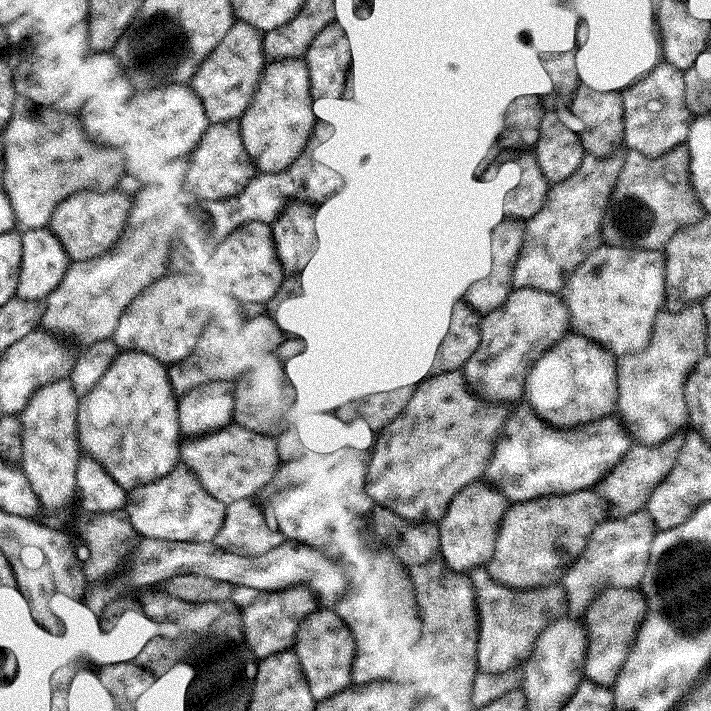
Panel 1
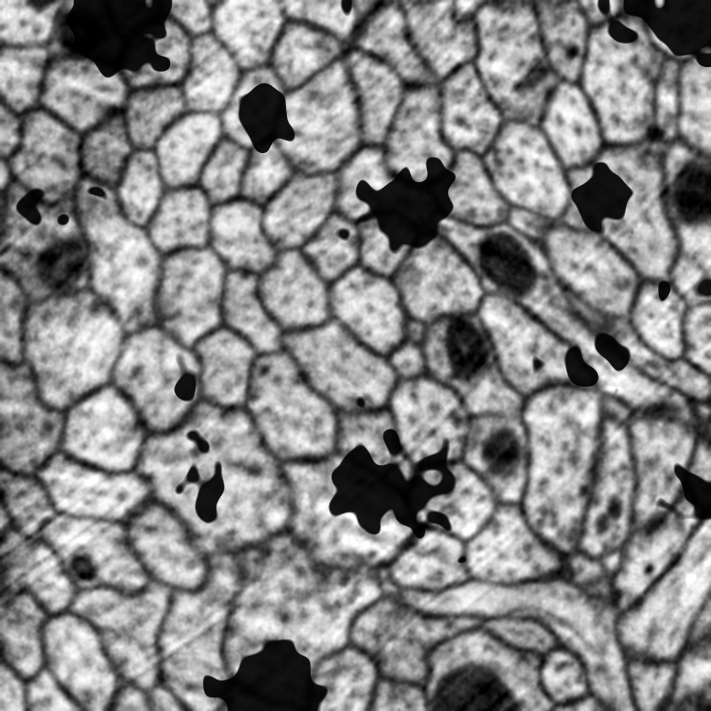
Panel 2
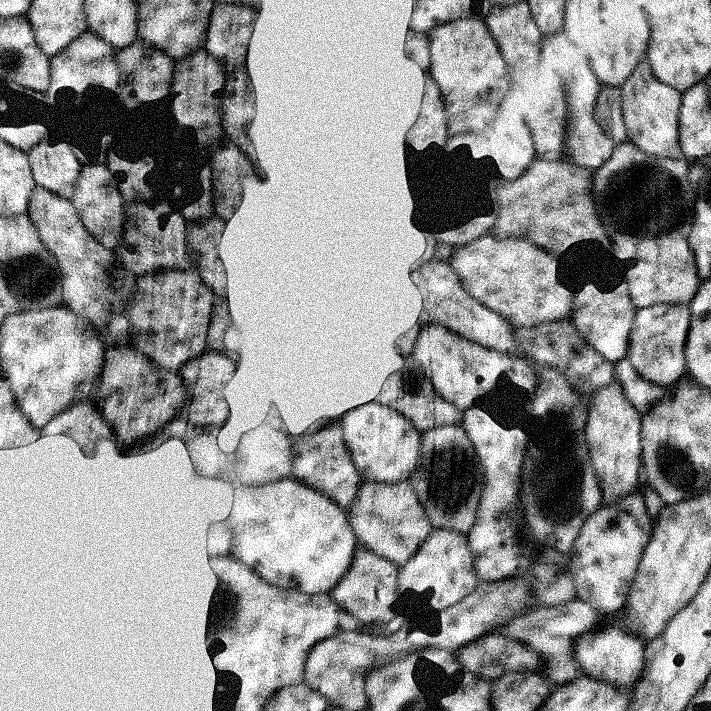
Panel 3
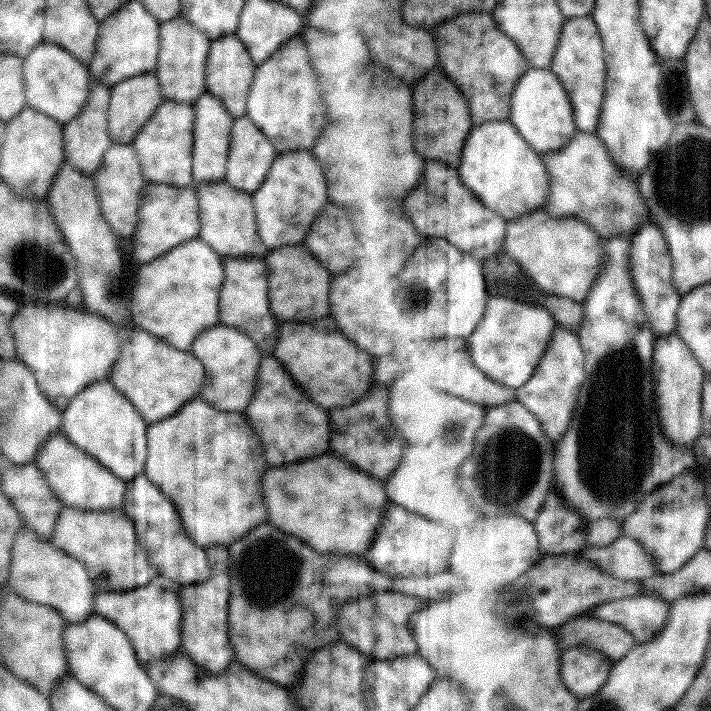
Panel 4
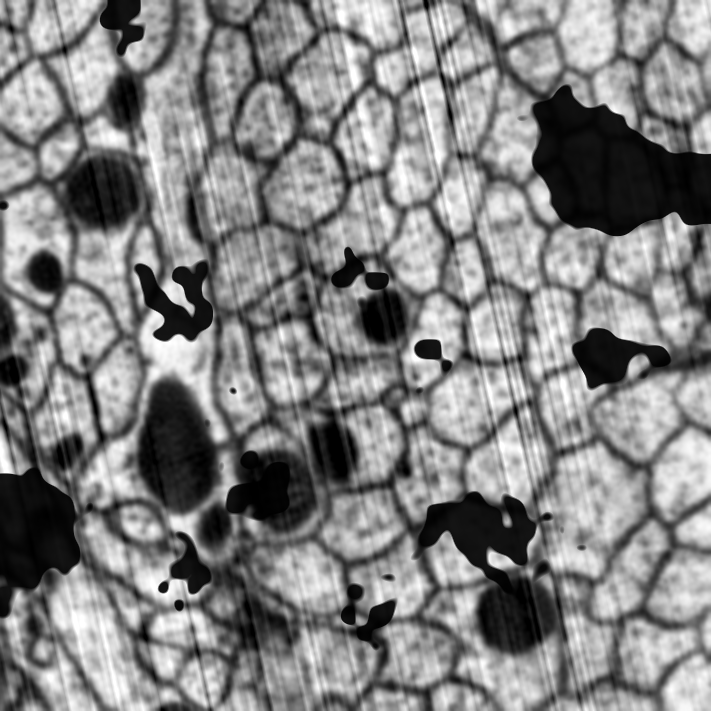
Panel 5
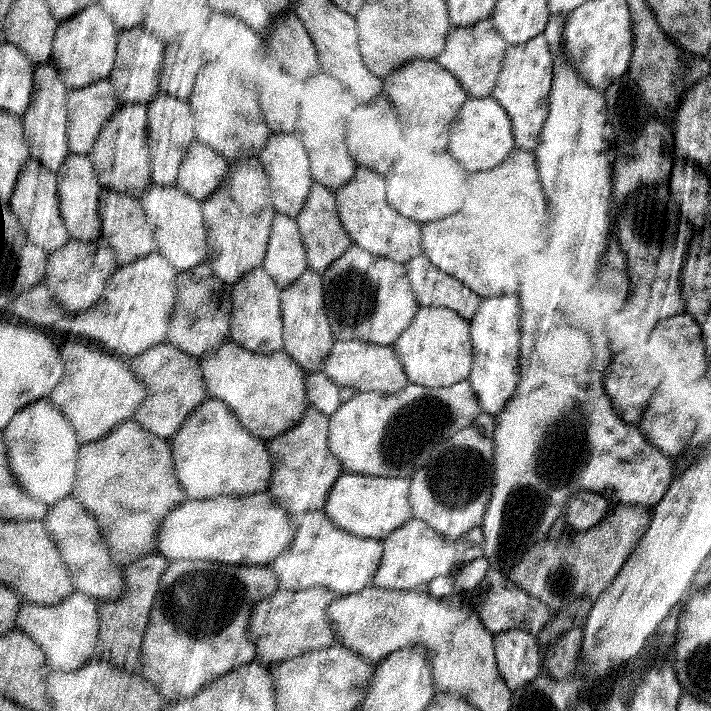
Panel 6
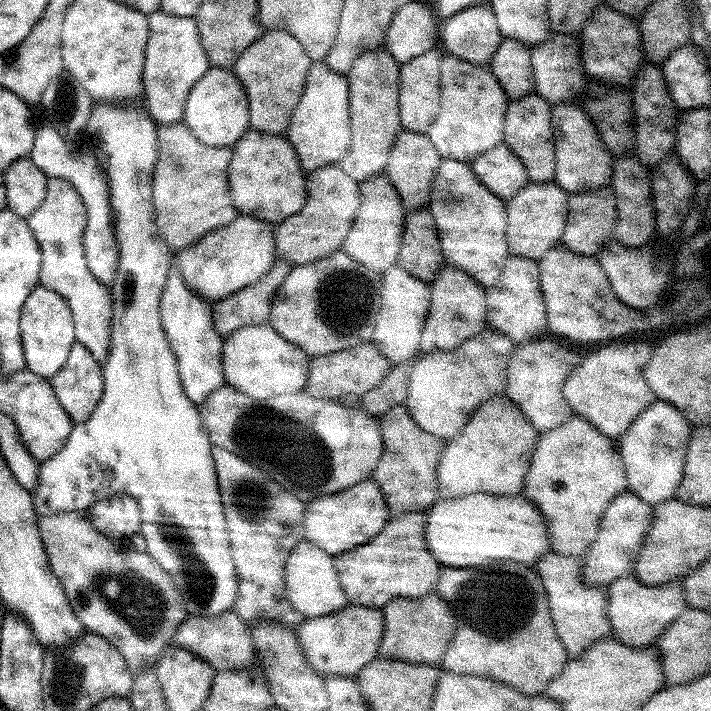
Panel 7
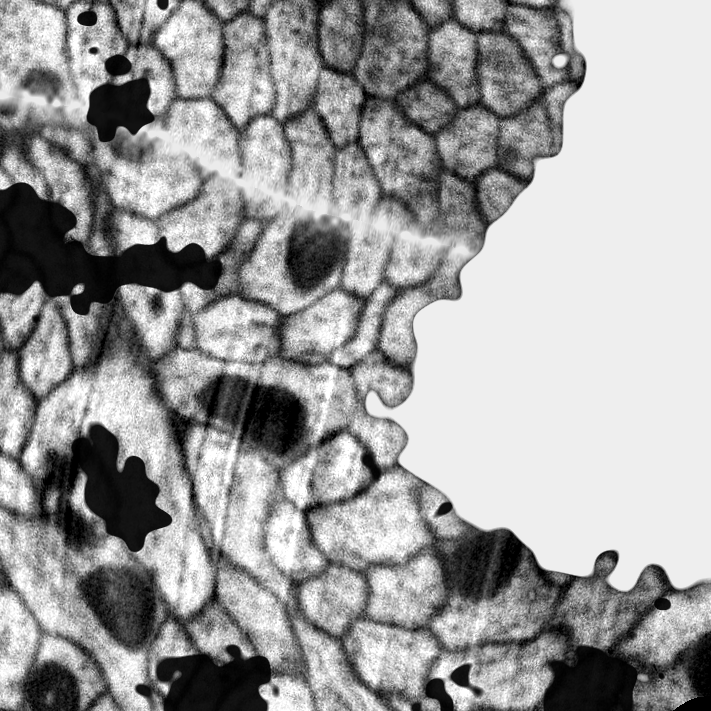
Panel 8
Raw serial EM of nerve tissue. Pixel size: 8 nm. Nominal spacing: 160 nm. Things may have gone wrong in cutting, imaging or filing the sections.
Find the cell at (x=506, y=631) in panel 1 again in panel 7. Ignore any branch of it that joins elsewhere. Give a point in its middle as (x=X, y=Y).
(x=639, y=615)

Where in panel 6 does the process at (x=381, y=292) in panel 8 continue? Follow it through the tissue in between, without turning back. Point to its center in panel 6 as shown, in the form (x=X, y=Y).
(x=322, y=394)

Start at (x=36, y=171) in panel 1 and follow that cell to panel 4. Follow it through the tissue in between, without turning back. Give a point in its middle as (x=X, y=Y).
(x=582, y=182)

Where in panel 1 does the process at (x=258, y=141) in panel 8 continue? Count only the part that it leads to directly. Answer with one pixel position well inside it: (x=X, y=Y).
(x=222, y=167)

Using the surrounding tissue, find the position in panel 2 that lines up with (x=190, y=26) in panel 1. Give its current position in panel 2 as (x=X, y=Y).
(x=511, y=75)

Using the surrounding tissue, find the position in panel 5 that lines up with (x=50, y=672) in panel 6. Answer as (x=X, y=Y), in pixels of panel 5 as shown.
(x=666, y=684)

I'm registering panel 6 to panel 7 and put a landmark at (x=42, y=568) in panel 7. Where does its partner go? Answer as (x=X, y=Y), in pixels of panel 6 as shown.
(x=646, y=558)

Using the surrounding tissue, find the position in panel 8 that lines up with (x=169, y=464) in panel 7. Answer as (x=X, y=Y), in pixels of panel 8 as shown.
(x=137, y=443)

